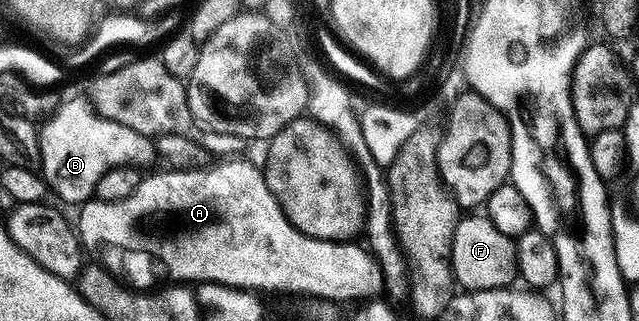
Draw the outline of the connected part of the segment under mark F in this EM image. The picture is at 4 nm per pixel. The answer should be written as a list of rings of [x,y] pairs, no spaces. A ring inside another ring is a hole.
[[[468,213],[460,219],[454,230],[451,255],[455,282],[465,292],[499,291],[507,288],[513,278],[517,278],[516,239],[494,229],[494,225],[484,213]],[[480,214],[480,215],[476,215]]]

